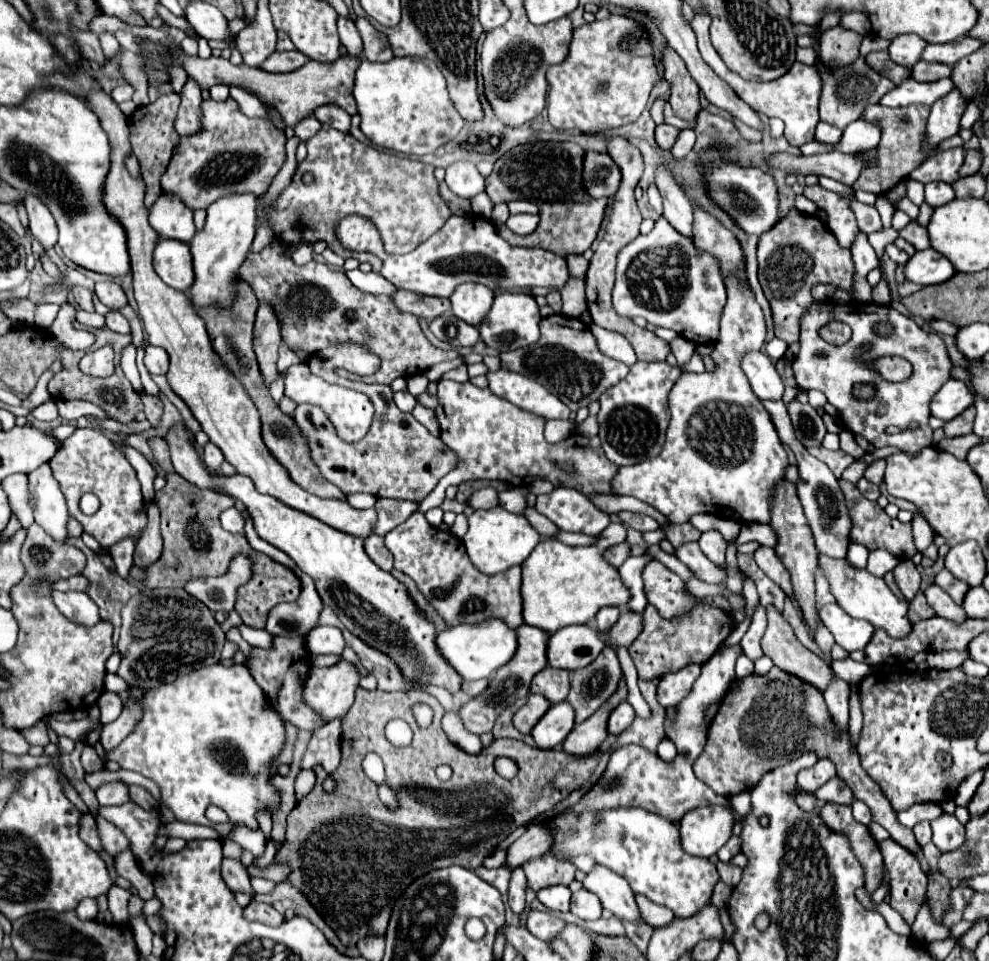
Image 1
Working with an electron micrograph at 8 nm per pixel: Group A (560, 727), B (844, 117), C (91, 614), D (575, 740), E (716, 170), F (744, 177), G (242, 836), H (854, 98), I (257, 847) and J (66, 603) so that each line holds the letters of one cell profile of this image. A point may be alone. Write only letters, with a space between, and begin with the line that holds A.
A
B H
C J
D
E F
G I

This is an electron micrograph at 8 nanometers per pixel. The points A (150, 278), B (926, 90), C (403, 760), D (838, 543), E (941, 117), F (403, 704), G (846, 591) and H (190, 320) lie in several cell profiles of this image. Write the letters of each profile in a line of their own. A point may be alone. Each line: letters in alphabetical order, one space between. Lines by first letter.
A H
B
C F
D
E
G

